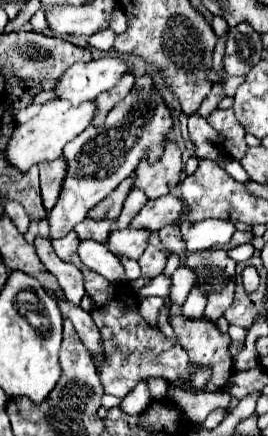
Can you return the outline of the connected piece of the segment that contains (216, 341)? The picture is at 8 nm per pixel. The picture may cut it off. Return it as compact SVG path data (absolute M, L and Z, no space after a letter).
M172 316L170 324L172 324L172 328L174 328L174 334L176 334L180 346L188 352L190 366L192 366L192 368L206 366L206 368L212 370L212 376L210 376L208 384L204 386L204 390L190 386L186 380L174 380L174 384L176 384L178 388L182 388L182 390L188 390L188 392L218 392L218 390L222 390L222 388L228 384L230 376L234 374L234 366L232 366L234 360L232 360L232 354L228 352L228 346L230 346L230 342L232 342L230 336L228 336L226 332L220 332L220 330L216 328L216 324L210 322L210 320L206 320L206 318L190 320L190 318L184 318L184 316Z

